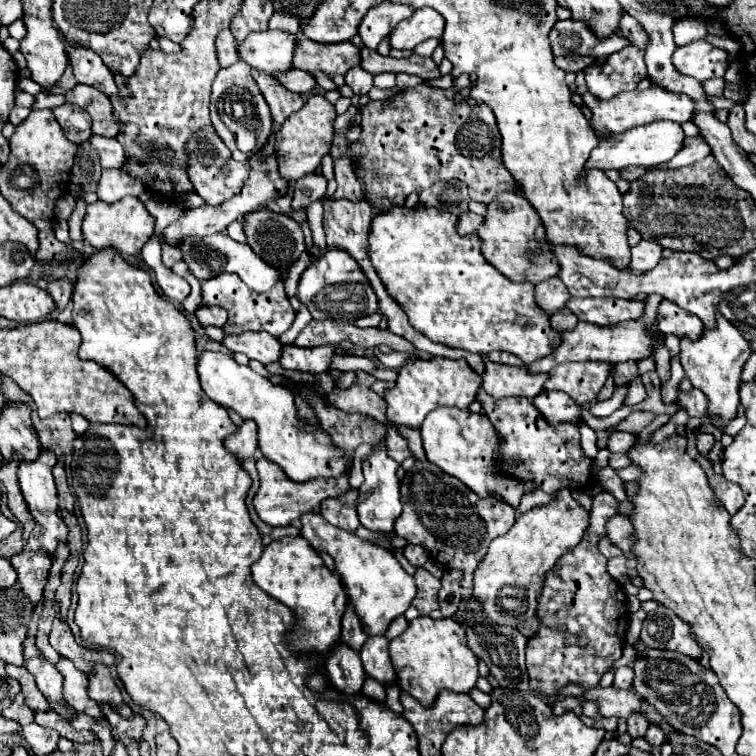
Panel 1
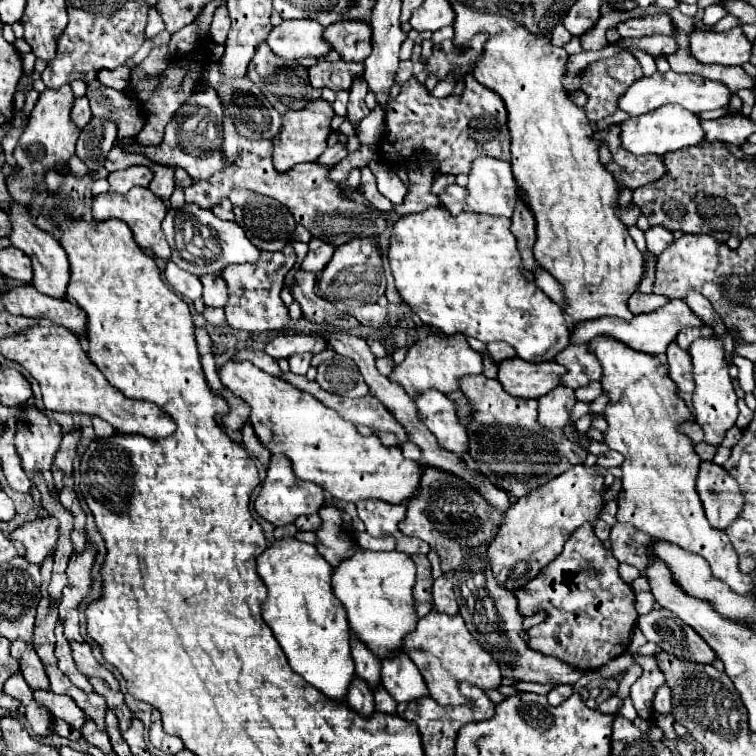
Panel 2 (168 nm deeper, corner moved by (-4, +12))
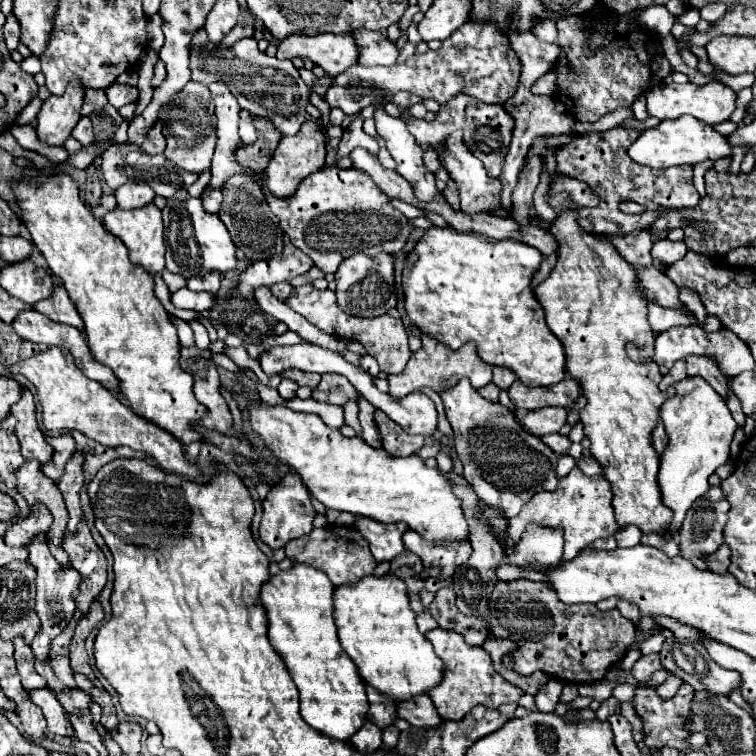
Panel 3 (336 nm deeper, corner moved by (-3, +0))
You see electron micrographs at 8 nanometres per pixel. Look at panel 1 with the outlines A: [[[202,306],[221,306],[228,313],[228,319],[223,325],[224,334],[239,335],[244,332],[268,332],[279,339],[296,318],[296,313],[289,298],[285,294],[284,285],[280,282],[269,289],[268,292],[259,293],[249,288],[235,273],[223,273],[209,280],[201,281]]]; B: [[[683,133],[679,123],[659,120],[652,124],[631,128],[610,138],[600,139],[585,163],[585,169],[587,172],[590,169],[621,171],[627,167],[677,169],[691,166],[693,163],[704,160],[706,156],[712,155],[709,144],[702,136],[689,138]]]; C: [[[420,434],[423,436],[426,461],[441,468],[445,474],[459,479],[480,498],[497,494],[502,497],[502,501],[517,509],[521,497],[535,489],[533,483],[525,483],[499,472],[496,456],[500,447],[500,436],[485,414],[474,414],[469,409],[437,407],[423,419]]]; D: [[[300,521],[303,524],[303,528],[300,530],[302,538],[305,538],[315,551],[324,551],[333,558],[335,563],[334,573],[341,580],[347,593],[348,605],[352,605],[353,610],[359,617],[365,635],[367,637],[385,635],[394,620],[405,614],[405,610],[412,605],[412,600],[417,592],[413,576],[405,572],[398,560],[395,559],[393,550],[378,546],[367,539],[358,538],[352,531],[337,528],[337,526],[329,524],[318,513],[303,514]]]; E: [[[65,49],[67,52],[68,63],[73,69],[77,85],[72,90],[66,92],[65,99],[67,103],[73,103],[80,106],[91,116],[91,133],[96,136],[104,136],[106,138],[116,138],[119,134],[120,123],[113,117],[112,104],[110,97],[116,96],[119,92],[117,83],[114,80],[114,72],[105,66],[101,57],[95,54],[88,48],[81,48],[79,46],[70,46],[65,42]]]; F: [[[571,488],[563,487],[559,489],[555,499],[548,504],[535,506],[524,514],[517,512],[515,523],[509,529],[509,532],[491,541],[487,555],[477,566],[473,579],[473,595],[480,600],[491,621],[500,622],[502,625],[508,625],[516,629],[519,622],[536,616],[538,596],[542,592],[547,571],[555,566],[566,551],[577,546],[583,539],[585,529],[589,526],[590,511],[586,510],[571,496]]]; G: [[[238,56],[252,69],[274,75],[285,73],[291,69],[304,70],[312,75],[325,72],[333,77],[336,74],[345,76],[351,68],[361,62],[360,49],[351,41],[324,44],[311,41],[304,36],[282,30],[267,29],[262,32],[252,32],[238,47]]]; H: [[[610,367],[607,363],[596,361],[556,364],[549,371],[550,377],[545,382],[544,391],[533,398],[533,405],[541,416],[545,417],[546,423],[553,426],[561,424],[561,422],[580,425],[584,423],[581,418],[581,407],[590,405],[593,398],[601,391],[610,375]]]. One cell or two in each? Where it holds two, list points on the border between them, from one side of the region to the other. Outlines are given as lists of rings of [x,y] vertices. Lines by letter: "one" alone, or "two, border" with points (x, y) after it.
A: one
B: two, border (685, 137), (681, 149), (671, 159), (657, 166)
C: one
D: one
E: two, border (78, 83), (96, 87), (109, 97)
F: one
G: two, border (299, 36), (292, 55), (294, 68)
H: two, border (544, 391), (563, 391), (581, 406)

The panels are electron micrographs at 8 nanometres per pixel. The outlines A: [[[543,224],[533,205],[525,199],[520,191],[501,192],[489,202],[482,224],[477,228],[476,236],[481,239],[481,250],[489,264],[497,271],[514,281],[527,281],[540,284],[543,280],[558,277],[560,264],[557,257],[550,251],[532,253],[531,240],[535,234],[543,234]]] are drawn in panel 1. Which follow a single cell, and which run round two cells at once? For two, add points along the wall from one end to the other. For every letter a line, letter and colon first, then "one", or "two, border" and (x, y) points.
A: one

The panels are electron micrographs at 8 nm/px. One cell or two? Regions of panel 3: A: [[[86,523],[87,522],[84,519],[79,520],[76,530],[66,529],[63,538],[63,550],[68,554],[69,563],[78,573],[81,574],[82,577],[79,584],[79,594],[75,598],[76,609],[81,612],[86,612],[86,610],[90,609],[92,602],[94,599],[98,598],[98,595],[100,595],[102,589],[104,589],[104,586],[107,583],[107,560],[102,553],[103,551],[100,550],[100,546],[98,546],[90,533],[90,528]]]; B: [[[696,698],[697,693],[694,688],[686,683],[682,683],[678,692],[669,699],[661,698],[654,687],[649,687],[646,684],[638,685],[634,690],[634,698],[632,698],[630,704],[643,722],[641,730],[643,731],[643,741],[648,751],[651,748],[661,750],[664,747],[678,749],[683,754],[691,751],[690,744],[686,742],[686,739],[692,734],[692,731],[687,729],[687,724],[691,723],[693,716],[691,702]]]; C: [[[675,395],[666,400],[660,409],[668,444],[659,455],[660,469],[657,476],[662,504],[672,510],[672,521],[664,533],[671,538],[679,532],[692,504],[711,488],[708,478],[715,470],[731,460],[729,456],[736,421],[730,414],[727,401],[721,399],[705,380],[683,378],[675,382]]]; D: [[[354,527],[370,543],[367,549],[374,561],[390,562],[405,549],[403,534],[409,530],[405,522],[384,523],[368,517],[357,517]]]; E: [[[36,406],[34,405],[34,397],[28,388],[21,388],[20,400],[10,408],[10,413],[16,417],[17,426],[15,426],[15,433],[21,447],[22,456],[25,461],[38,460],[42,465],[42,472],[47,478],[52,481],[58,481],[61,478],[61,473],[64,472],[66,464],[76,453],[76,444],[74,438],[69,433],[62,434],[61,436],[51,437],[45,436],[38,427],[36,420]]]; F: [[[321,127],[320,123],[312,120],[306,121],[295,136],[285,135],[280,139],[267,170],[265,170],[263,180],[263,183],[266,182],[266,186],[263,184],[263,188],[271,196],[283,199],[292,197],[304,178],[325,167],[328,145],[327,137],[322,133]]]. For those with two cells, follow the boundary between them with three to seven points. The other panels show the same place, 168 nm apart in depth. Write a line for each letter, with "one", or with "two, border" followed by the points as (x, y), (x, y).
A: one
B: one
C: one
D: one
E: two, border (46, 436), (46, 441), (52, 448), (52, 456), (42, 466)
F: one

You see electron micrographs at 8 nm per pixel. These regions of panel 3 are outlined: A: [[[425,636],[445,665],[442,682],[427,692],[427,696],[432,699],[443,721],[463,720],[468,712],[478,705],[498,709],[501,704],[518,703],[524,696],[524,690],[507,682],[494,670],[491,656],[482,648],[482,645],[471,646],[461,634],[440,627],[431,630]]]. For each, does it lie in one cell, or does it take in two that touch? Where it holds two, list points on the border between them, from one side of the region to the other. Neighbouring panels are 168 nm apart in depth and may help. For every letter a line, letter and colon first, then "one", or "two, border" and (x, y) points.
A: one

